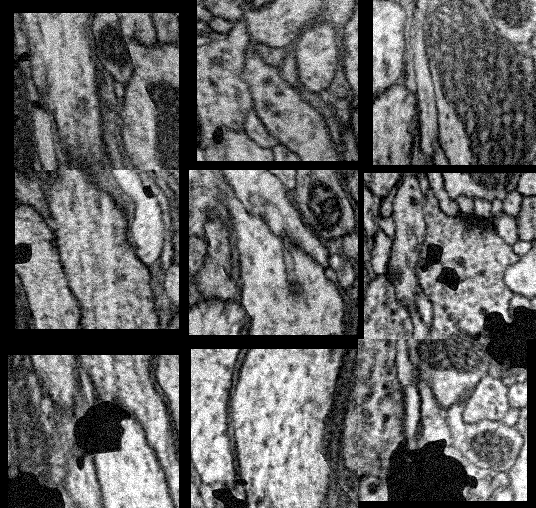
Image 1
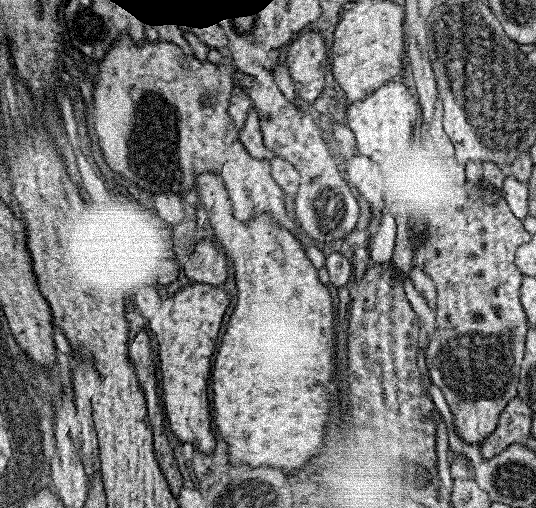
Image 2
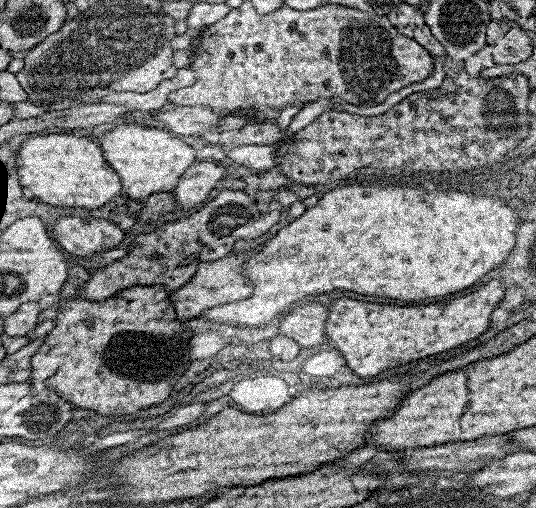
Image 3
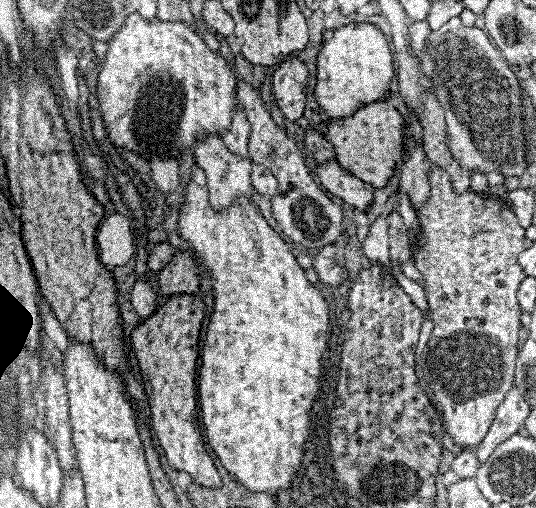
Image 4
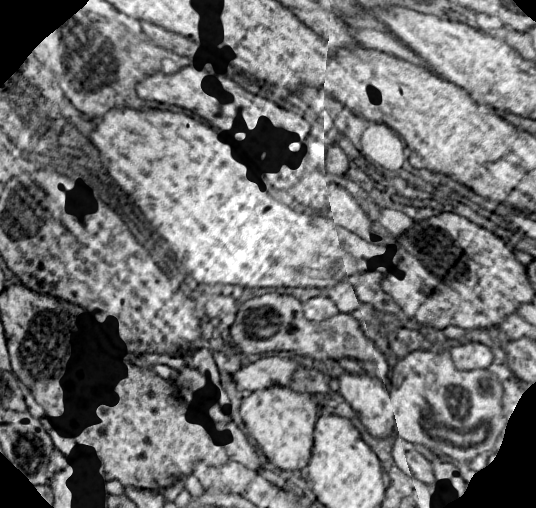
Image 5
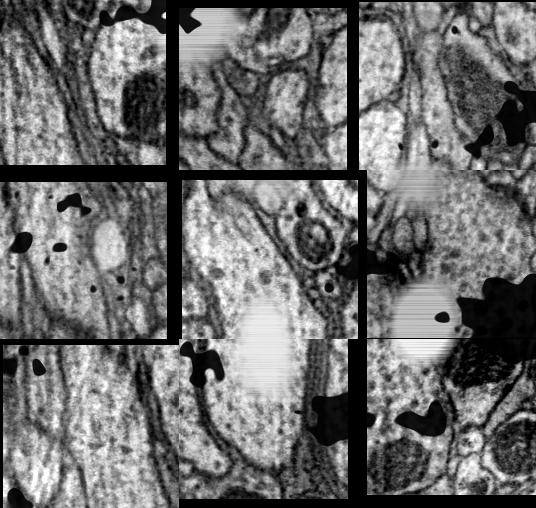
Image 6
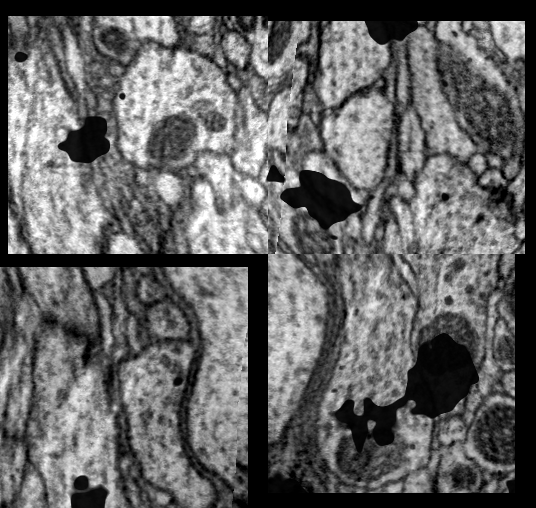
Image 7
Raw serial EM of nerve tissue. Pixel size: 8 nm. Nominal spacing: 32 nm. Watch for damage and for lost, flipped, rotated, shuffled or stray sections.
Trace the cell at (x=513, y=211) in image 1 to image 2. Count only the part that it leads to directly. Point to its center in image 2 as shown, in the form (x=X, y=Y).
(x=523, y=167)

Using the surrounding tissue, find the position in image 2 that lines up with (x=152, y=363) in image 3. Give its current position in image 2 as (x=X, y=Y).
(x=147, y=149)

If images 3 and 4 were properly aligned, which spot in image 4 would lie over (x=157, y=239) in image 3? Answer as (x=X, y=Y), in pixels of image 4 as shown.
(x=289, y=148)

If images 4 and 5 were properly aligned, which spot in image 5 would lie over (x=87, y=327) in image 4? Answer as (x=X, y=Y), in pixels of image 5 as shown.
(x=343, y=60)

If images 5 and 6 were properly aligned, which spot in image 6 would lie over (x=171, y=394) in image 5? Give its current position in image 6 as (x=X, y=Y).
(x=430, y=252)

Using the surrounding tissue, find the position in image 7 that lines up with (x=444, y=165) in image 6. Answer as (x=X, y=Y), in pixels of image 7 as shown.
(x=440, y=163)

